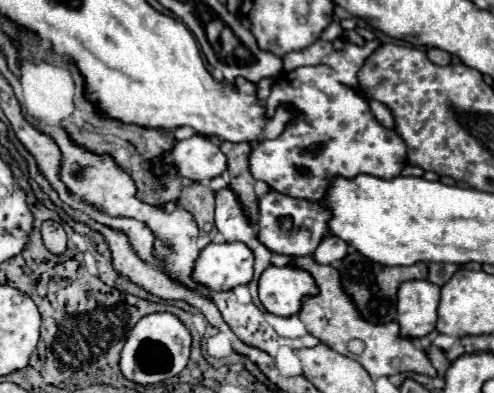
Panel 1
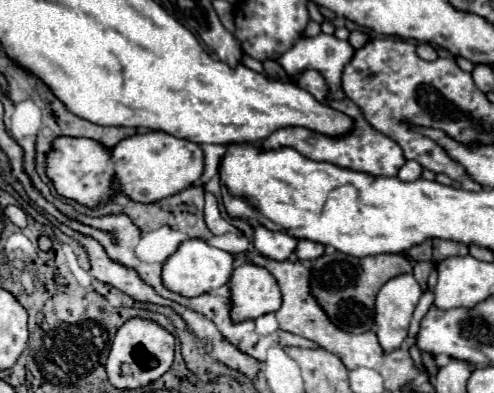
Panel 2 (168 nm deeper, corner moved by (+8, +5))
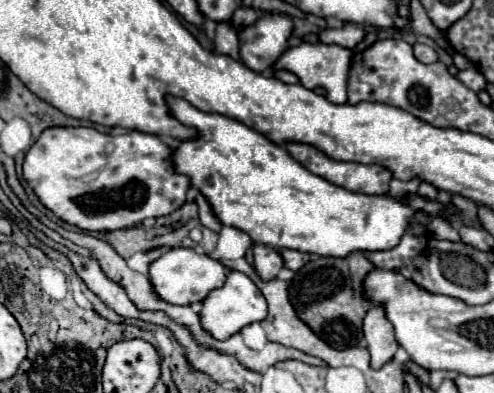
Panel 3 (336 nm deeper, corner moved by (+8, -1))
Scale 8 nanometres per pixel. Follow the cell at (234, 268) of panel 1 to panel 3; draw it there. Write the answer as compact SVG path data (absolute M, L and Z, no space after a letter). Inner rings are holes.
M172 248L172 250L166 250L158 260L154 260L150 264L150 282L152 282L152 290L156 290L156 294L168 302L168 304L194 304L194 302L202 302L210 290L214 288L220 288L226 280L226 268L202 254L202 252L196 252L192 248Z

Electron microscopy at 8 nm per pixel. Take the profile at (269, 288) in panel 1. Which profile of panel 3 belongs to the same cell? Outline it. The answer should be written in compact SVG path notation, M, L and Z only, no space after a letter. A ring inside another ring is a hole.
M230 272L226 276L226 282L222 288L212 290L204 300L202 300L202 310L200 310L200 324L204 330L212 334L216 340L226 340L232 334L240 332L244 326L252 322L262 322L268 314L268 304L264 302L264 296L260 290L254 286L254 282L242 274L242 272Z

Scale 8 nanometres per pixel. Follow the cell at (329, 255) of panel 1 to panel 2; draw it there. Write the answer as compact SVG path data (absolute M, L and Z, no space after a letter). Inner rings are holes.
M298 240L296 246L296 256L298 260L316 260L316 256L324 254L324 246L316 244L312 240Z

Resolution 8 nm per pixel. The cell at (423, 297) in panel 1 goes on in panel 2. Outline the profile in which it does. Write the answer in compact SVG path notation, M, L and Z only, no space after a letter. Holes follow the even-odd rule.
M400 274L384 284L376 298L376 334L384 352L392 352L402 346L408 336L408 324L414 308L422 296L420 284L412 274Z

